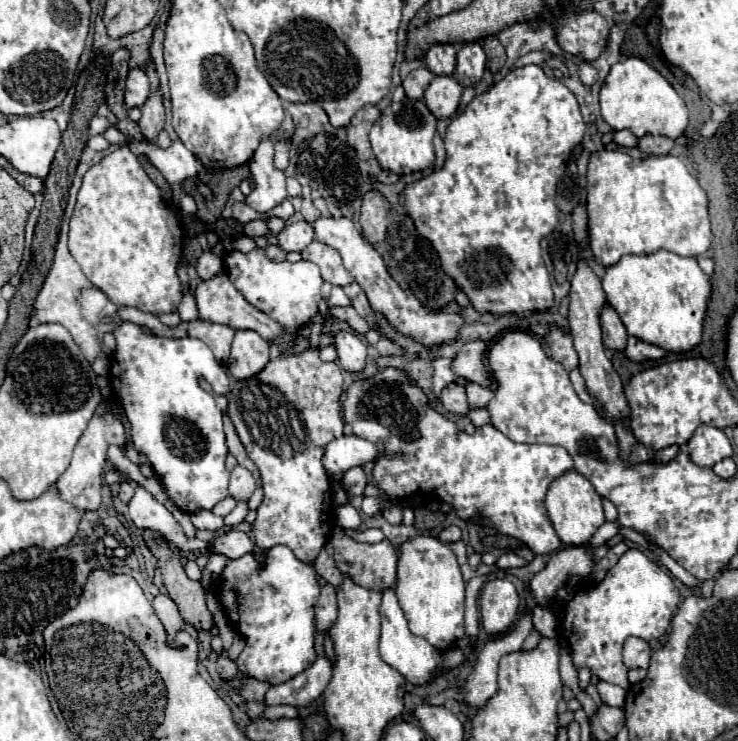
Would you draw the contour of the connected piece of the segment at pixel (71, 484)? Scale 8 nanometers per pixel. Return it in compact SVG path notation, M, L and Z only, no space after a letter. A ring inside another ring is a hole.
M94 415L88 427L84 429L80 441L76 443L68 469L56 481L56 489L66 503L78 507L80 511L96 511L100 507L100 481L102 481L104 465L106 465L106 449L110 443L124 447L126 433L124 433L122 421L116 419L114 415L104 415L104 417Z

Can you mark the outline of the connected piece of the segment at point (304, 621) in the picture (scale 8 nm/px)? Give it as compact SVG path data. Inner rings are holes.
M286 545L272 547L264 559L248 553L230 561L220 581L220 603L246 639L246 647L236 659L238 669L270 685L280 685L310 667L316 661L314 607L318 595L318 573L310 563L296 559Z

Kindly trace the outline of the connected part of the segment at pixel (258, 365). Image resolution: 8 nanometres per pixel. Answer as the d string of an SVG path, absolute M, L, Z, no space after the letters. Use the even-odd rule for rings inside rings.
M236 331L226 369L234 379L248 379L264 369L270 361L268 341L256 331Z

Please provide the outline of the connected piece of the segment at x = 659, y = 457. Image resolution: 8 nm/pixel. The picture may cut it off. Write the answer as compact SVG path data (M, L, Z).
M676 445L666 447L666 449L660 449L654 455L654 463L668 463L668 461L672 461L676 457L676 453L678 453L678 447Z

